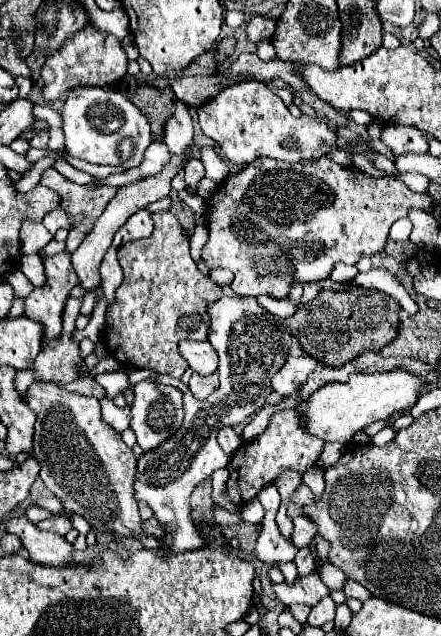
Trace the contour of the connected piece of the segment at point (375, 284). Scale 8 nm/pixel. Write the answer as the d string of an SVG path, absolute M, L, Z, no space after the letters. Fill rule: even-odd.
M371 269L371 271L367 271L367 273L357 275L350 283L359 285L359 287L376 289L387 293L389 297L393 297L393 299L401 305L401 309L403 309L409 317L413 317L413 315L419 311L417 303L411 299L411 295L405 291L405 287L403 287L389 271Z

